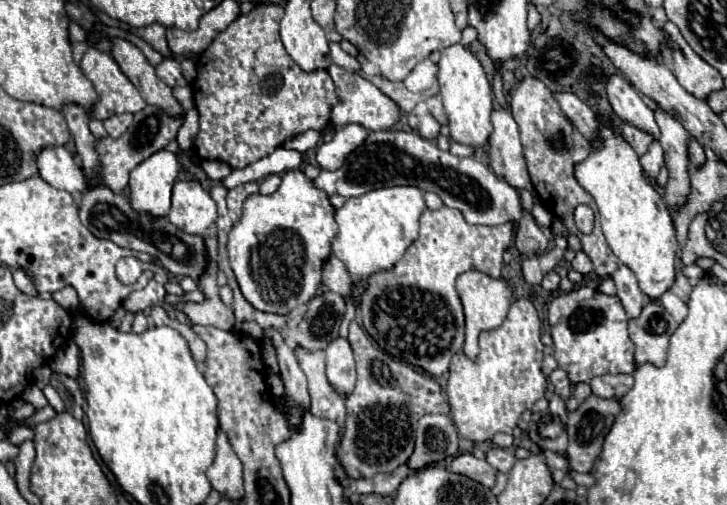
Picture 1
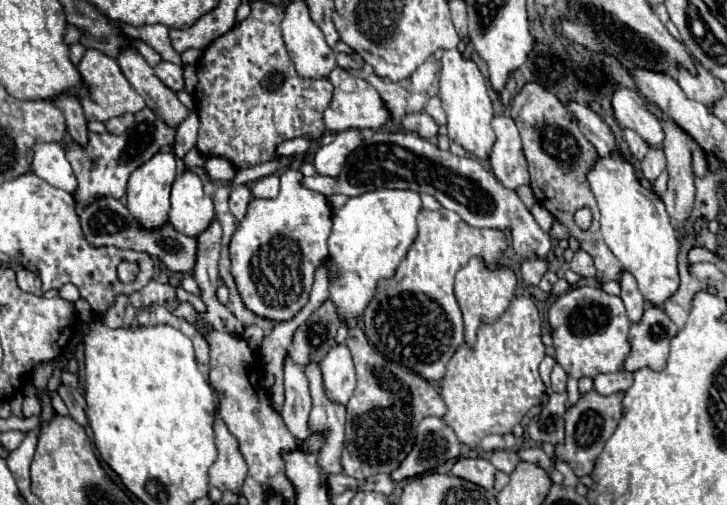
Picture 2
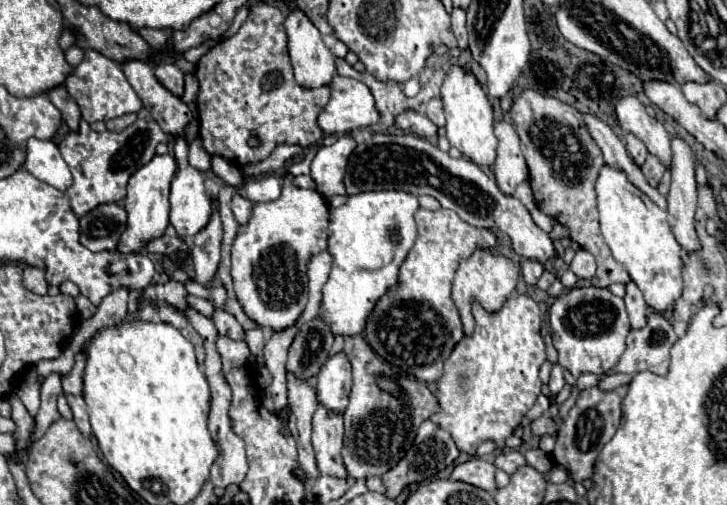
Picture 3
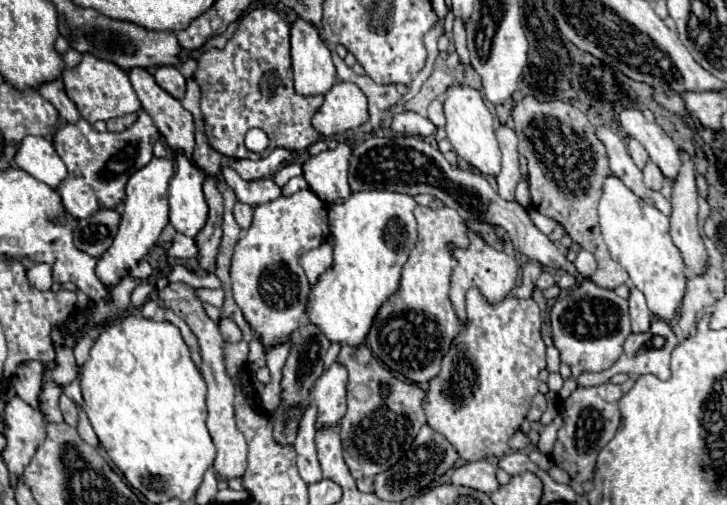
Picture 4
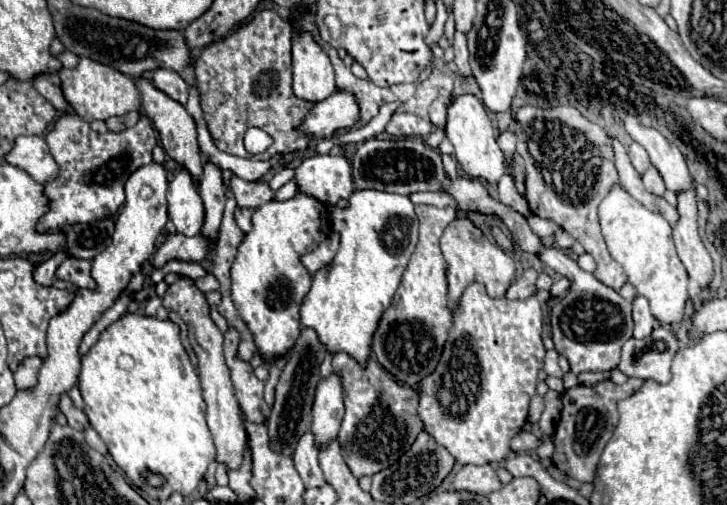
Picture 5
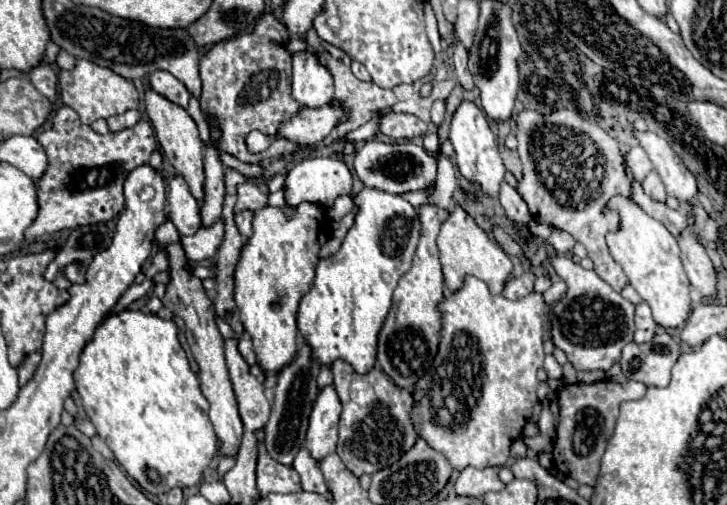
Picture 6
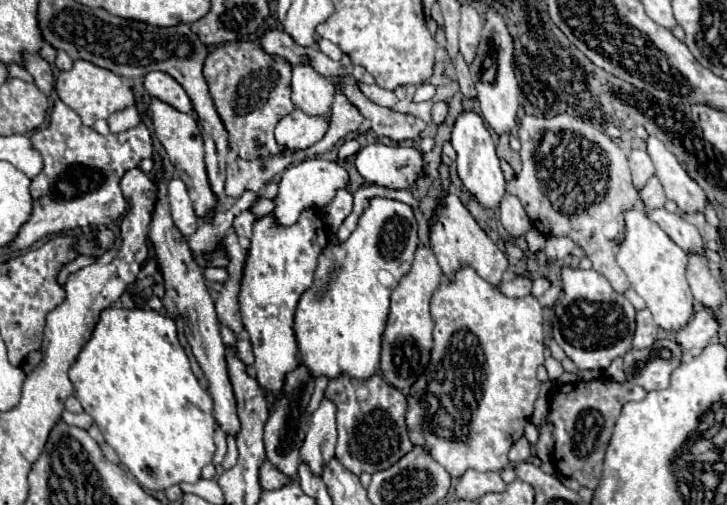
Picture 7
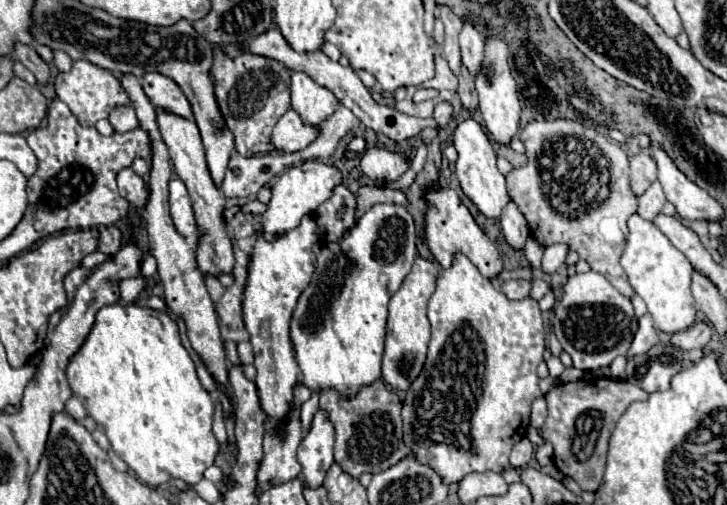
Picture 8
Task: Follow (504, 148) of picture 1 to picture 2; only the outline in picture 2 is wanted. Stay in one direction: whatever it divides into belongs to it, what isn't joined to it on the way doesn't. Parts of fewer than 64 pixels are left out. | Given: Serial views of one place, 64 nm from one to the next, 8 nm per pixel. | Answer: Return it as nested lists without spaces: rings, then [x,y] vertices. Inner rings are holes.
[[[494,116],[492,128],[496,132],[496,142],[490,154],[494,176],[510,190],[516,190],[522,184],[530,184],[528,166],[514,120],[510,116]]]

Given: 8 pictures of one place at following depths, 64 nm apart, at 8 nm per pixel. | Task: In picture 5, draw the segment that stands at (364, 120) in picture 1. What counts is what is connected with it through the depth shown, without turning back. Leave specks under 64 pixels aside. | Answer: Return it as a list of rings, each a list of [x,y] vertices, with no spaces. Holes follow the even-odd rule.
[[[336,90],[328,100],[316,104],[302,122],[302,130],[314,138],[330,138],[338,130],[352,128],[360,120],[360,104],[352,92]]]

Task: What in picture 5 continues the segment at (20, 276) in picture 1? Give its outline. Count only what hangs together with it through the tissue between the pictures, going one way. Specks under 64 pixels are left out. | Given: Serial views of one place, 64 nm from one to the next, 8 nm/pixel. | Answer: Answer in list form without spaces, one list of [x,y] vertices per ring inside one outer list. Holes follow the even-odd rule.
[[[58,252],[52,258],[48,258],[46,262],[42,262],[40,266],[36,266],[34,268],[34,280],[36,280],[36,284],[40,284],[40,286],[52,286],[54,280],[56,280],[54,272],[56,272],[56,268],[58,268],[58,264],[62,260],[64,260],[64,254]]]

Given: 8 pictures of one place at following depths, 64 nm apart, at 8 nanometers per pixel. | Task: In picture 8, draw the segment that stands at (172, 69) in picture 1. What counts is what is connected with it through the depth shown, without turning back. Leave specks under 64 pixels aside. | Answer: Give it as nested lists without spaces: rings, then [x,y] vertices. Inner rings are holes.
[[[150,72],[150,74],[144,74],[142,88],[154,106],[160,106],[160,108],[164,108],[172,114],[178,114],[182,118],[188,118],[188,120],[194,118],[184,92],[172,78],[168,78],[160,72]]]

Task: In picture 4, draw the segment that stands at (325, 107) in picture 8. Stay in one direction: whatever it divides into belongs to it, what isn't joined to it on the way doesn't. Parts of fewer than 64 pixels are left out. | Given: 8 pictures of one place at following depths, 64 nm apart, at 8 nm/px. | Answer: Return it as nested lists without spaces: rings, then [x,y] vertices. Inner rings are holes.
[[[302,18],[294,20],[290,24],[290,46],[296,92],[304,96],[326,94],[336,82],[336,68],[318,30]]]

